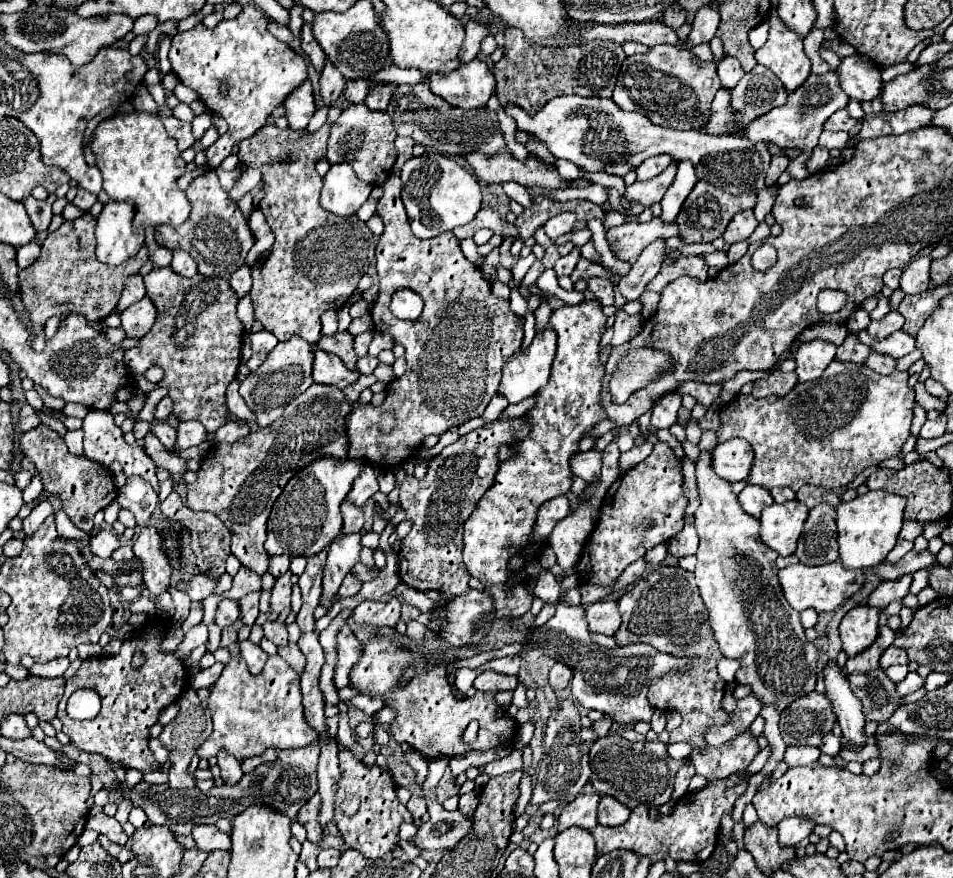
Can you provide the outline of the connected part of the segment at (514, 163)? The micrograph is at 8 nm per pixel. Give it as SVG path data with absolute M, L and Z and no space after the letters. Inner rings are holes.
M472 151L462 155L462 159L466 159L476 177L486 183L516 181L524 187L550 189L550 191L570 187L570 181L562 179L554 165L538 163L532 155L528 155L526 161L518 161L512 155L512 151L496 151L494 155Z

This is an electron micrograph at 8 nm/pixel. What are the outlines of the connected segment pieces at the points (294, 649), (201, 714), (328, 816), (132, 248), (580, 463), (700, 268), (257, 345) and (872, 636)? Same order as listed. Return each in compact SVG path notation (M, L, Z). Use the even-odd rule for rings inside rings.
M288 643L288 645L278 647L278 655L284 657L284 659L294 667L296 673L302 673L306 659L304 659L304 653L300 651L300 647L298 647L296 643Z
M189 688L186 693L178 700L180 709L178 715L174 721L170 721L162 735L160 735L160 741L162 745L166 745L166 749L170 751L170 789L192 789L194 787L194 777L190 777L186 773L188 765L190 765L190 759L194 757L196 749L200 747L200 743L204 743L204 739L212 733L212 717L211 712L207 707L207 701L202 701L198 698L196 691Z
M320 737L320 763L318 763L318 793L322 797L322 809L320 809L320 823L326 825L332 821L332 805L334 805L334 793L338 783L338 741L330 737Z
M108 201L98 215L96 257L106 265L124 263L144 245L142 229L132 225L136 207L132 201Z
M592 449L586 453L578 453L572 459L572 471L582 477L588 485L600 481L600 471L602 471L602 451Z
M682 255L676 263L664 265L662 271L658 273L658 277L654 277L648 283L646 291L658 291L660 293L668 281L682 277L682 275L690 275L690 277L696 277L700 281L708 279L708 265L704 261L704 255Z
M260 331L250 335L250 343L252 343L252 351L254 353L270 353L276 347L276 337L268 331Z
M868 605L854 607L844 615L838 631L840 631L840 639L842 639L842 649L848 657L860 655L876 641L878 615L880 615L880 611L876 611L874 607L868 607Z

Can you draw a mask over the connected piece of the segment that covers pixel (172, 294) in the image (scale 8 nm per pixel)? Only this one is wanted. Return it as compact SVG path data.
M170 267L152 269L144 277L146 295L158 309L154 327L140 339L140 345L126 351L126 365L132 369L148 369L160 365L166 371L166 377L160 381L160 387L168 389L170 399L174 401L174 415L180 421L200 421L208 433L214 433L220 425L226 423L226 387L236 377L240 365L242 349L242 323L236 317L236 293L230 289L226 279L204 279L204 275L194 275L190 279L176 275Z

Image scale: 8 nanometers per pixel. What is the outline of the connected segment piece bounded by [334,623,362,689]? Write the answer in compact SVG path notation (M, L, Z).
M348 623L344 625L342 633L338 635L338 663L334 669L334 685L336 689L348 687L350 683L350 671L354 665L360 663L362 655L362 643L354 637Z

